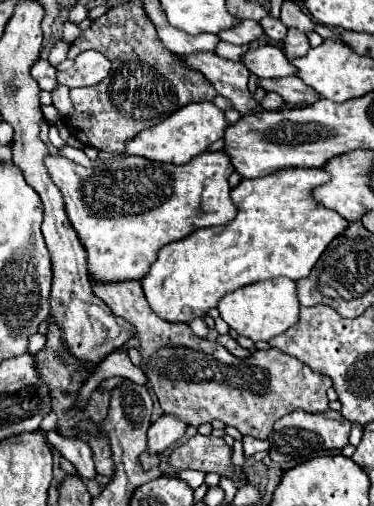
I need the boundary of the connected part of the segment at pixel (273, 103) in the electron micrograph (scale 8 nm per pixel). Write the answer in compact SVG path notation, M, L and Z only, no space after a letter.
M266 93L266 97L262 99L262 109L270 109L270 111L276 111L276 109L280 109L282 105L284 105L284 101L280 99L280 95L276 95L276 93Z

